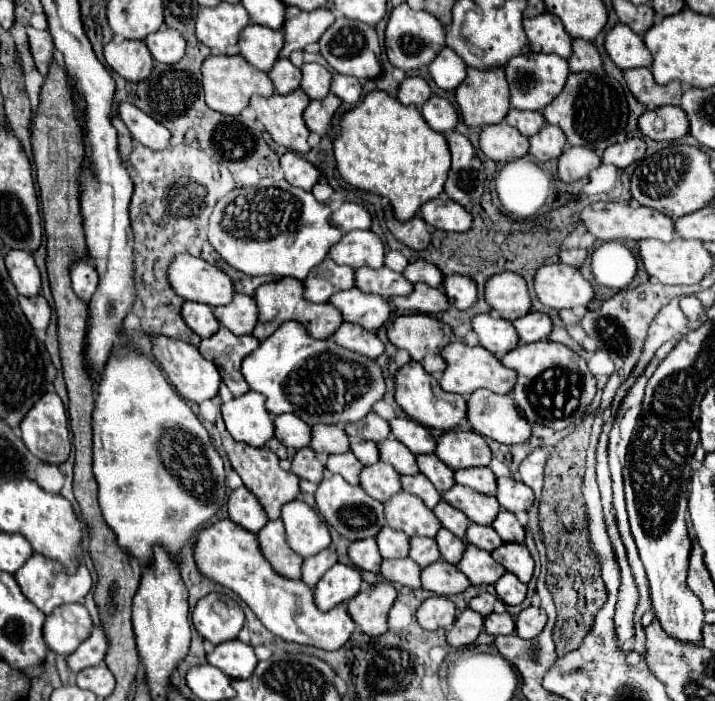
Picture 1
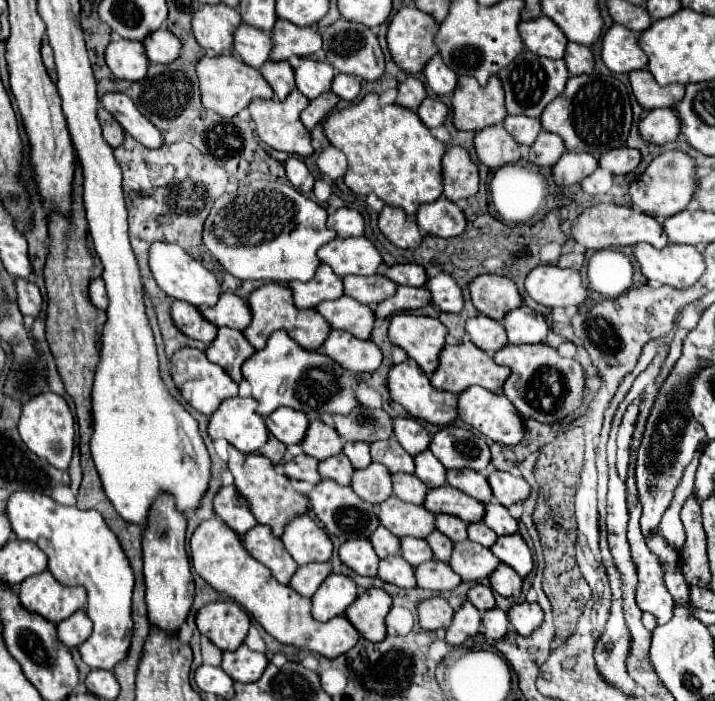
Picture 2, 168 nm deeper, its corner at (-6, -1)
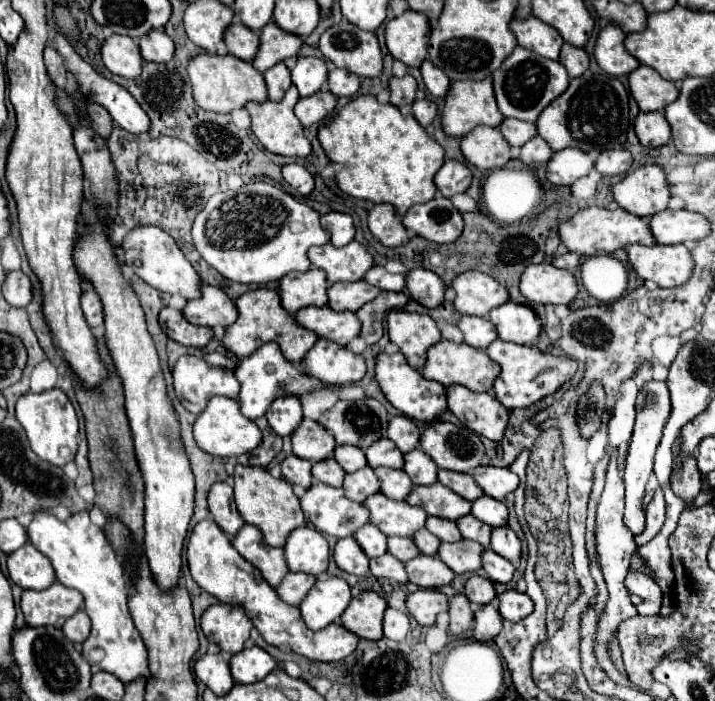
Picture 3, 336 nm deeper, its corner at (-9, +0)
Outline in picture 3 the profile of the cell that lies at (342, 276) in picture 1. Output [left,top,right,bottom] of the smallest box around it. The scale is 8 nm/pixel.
[279,269,327,313]

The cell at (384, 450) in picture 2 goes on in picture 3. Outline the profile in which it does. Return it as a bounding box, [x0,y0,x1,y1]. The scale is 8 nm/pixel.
[365,439,403,469]

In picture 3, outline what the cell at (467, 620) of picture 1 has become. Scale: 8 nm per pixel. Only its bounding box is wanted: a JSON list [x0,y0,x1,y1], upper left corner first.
[449,593,473,635]

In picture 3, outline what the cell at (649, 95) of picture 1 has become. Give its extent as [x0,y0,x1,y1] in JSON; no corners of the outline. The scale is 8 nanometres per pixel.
[629,65,679,111]

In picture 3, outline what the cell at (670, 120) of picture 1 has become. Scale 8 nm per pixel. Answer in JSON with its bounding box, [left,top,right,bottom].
[635,111,671,147]

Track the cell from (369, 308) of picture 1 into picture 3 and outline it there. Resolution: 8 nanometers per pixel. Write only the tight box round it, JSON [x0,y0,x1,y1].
[293,307,361,345]

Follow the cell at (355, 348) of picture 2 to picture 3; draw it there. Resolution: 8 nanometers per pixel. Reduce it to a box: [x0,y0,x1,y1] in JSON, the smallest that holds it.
[305,339,365,385]

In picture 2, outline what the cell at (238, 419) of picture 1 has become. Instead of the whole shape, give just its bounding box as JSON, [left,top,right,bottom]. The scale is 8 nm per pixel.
[208,398,268,452]

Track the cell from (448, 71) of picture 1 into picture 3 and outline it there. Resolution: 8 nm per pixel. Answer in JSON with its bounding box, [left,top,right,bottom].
[421,59,451,97]

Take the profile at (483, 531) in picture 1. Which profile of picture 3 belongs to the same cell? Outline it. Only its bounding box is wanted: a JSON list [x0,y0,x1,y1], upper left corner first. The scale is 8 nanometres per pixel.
[457,515,491,549]

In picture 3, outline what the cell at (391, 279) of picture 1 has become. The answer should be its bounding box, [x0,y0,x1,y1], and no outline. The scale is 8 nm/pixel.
[327,281,381,311]

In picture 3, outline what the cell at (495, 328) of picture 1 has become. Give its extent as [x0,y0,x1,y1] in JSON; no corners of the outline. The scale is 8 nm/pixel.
[457,315,497,351]

